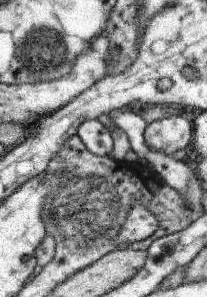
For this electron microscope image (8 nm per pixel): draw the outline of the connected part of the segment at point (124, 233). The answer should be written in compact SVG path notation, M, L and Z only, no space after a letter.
M138 203L132 206L127 224L119 230L115 242L125 247L147 240L159 230L158 222L158 218L144 204Z

